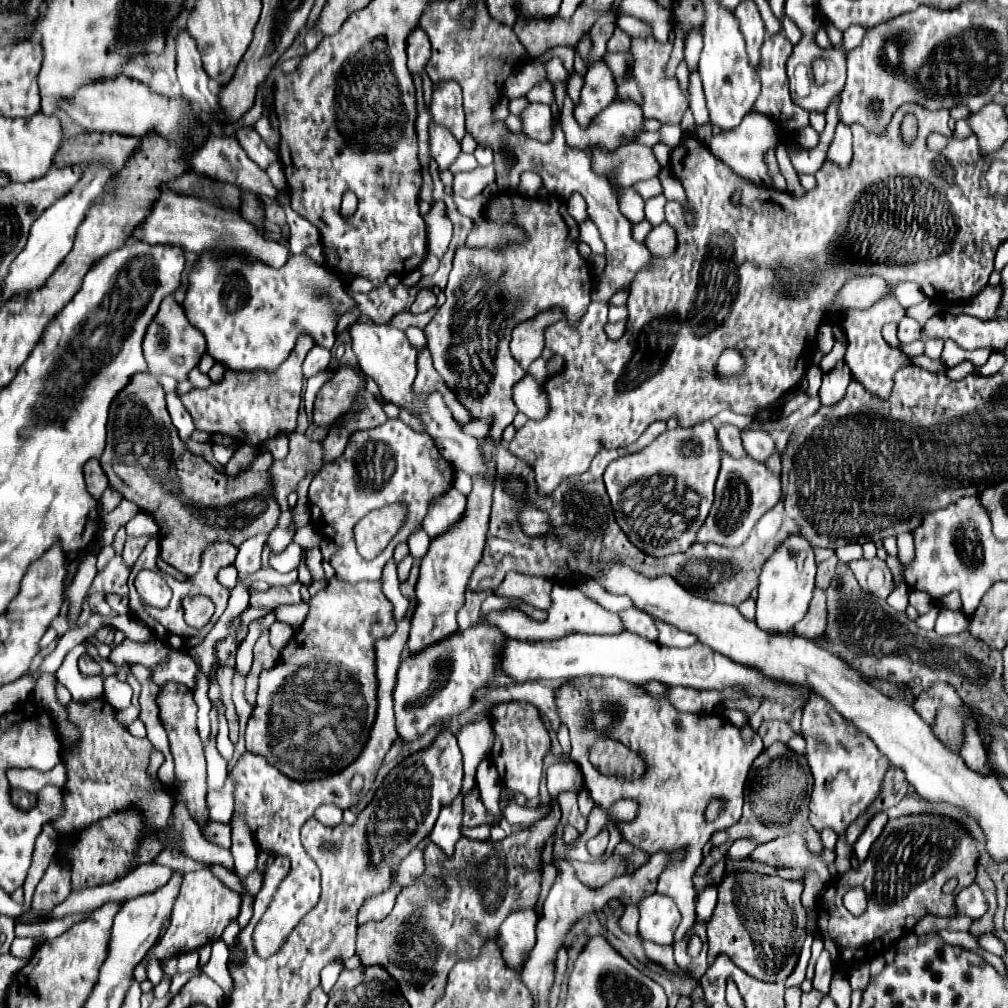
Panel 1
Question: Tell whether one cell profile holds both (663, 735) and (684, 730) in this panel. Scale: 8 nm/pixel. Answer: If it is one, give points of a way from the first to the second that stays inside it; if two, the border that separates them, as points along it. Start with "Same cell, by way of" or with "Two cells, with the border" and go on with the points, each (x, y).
Same cell, by way of (673, 735)

